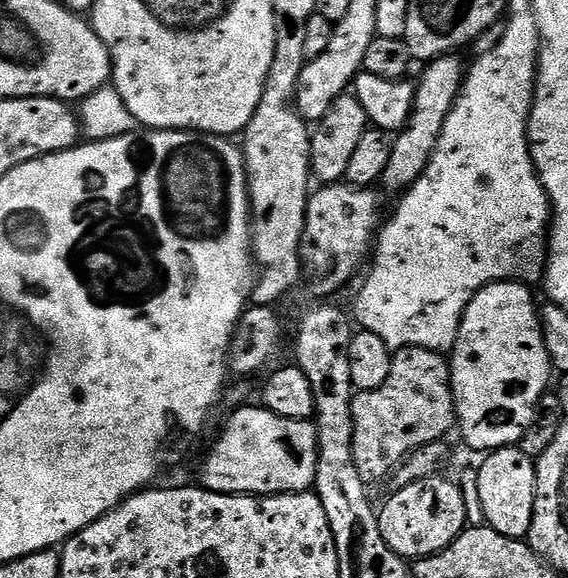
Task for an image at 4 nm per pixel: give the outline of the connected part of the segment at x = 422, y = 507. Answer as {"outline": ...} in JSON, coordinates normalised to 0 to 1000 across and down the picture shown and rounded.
{"outline":[[[768,820],[752,830],[727,834],[702,849],[690,849],[674,879],[665,881],[671,931],[718,972],[761,962],[790,945],[824,912],[822,865],[815,851],[785,822]]]}

